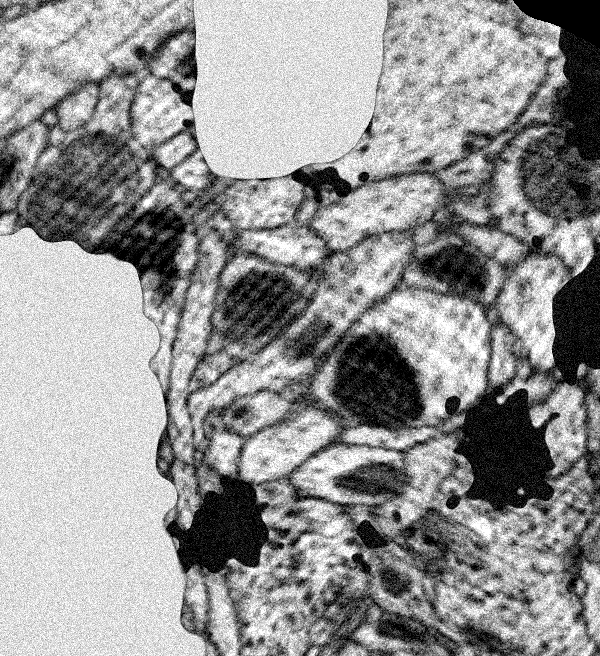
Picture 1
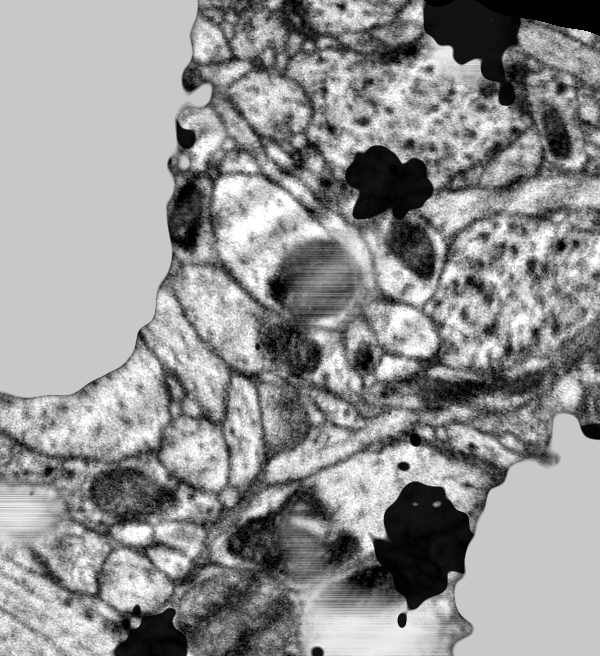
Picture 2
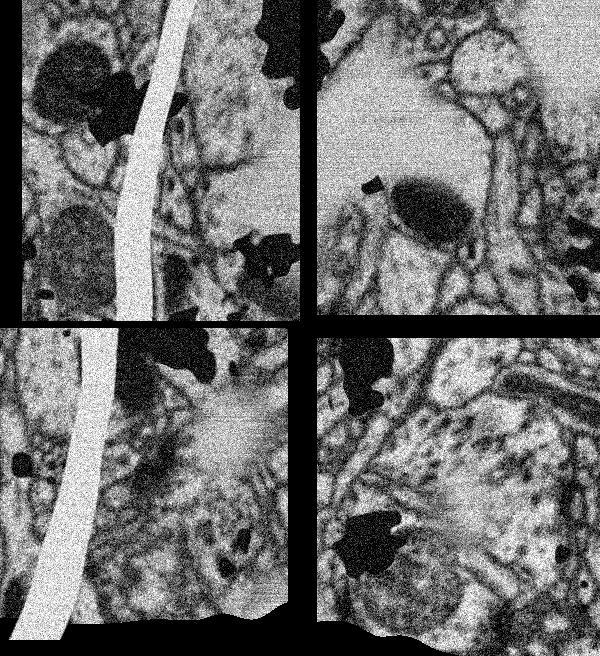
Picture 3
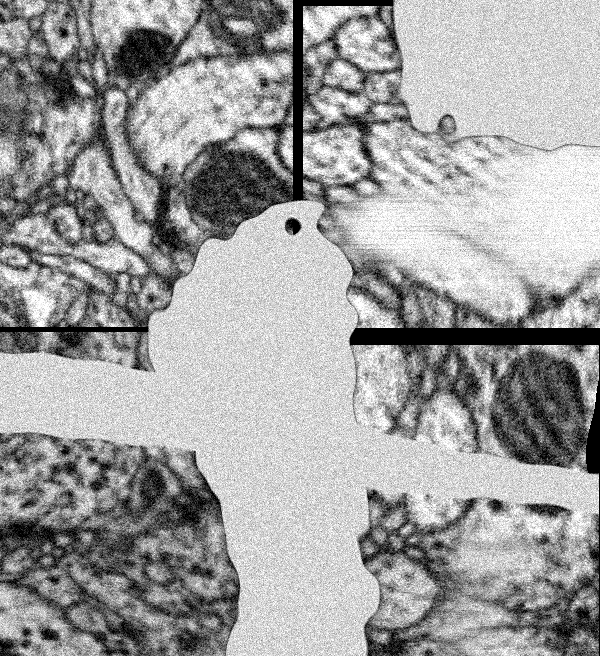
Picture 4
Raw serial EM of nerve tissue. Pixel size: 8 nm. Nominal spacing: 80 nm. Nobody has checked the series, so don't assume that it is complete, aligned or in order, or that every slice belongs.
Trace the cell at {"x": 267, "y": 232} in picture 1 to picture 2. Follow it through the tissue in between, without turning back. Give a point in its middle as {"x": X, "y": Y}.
{"x": 242, "y": 427}

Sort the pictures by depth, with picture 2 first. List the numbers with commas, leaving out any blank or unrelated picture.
2, 1, 3, 4

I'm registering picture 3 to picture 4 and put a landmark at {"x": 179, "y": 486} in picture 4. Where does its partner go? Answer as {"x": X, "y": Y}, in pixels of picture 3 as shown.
{"x": 510, "y": 358}

